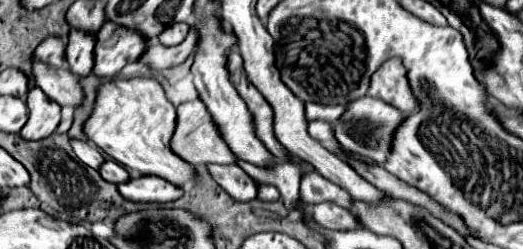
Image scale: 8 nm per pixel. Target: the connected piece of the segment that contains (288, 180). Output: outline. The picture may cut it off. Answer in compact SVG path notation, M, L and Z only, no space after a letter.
M240 159L236 164L257 182L276 186L285 207L290 209L297 206L302 175L315 169L310 163L301 159L288 161L288 167L285 167L285 162L277 162L272 168L242 166Z

